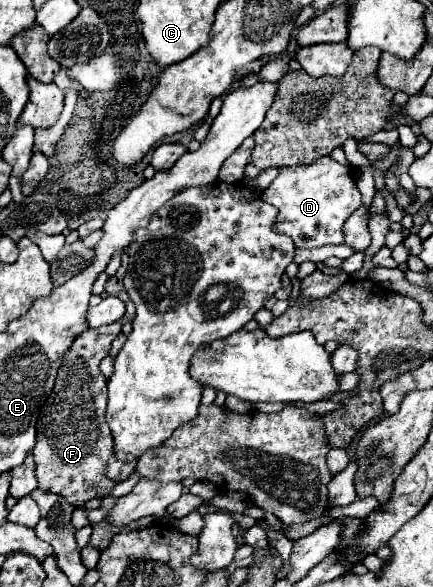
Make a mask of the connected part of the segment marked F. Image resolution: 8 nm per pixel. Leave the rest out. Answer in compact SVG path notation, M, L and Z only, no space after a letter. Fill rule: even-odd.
M128 256L122 258L122 266L112 278L108 278L104 286L104 292L108 296L116 296L125 302L124 317L118 322L100 328L88 328L86 332L82 332L82 336L78 336L72 342L68 354L62 360L54 390L44 402L36 422L38 442L32 450L32 456L36 462L34 472L36 472L38 488L44 492L64 496L76 508L84 506L92 498L108 496L108 492L116 486L114 480L106 478L106 462L114 454L114 448L112 448L112 434L110 434L112 430L108 428L104 418L106 378L100 372L98 364L104 356L108 356L110 344L120 334L123 323L131 322L135 316L136 308L122 286L126 264L128 264Z

